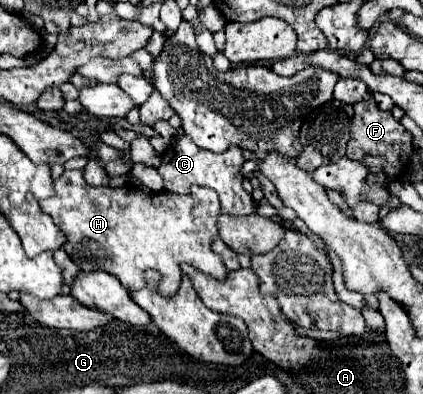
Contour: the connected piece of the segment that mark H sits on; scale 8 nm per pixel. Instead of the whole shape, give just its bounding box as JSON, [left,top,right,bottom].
[39,171,227,297]

